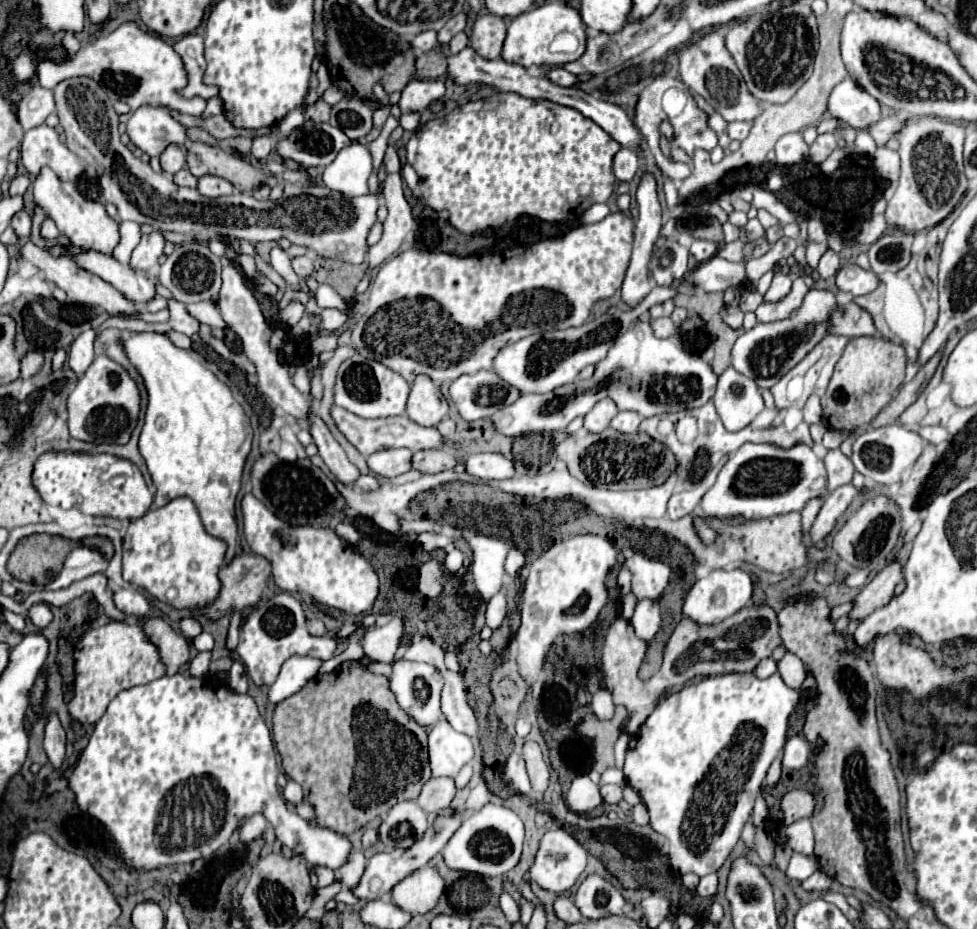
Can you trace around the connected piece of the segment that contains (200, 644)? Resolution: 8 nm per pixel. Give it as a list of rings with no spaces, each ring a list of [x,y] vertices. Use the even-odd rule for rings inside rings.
[[[203,631],[192,640],[192,644],[198,651],[211,651],[214,647],[214,638],[210,633]]]

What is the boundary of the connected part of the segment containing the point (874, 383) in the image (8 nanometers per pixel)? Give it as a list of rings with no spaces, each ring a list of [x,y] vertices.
[[[874,337],[850,339],[844,355],[834,367],[834,375],[822,397],[826,427],[838,431],[854,431],[868,425],[876,417],[876,413],[896,395],[898,387],[904,381],[904,369],[906,353],[902,345]]]

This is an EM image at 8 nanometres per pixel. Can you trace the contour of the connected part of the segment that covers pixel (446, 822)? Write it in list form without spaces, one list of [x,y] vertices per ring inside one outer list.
[[[452,809],[450,815],[438,815],[434,825],[428,827],[424,831],[424,835],[408,849],[394,849],[394,851],[380,851],[376,855],[372,855],[366,863],[366,869],[358,881],[356,887],[352,887],[350,891],[354,893],[354,897],[358,899],[366,899],[366,901],[376,901],[376,899],[382,899],[386,897],[394,885],[398,885],[404,877],[408,877],[410,873],[418,871],[420,867],[428,865],[428,861],[442,851],[442,847],[448,843],[448,839],[456,833],[456,829],[462,825],[462,819],[464,819],[464,811],[462,809]]]

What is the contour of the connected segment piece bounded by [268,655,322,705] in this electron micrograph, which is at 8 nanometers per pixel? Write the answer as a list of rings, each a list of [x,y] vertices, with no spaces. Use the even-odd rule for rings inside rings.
[[[298,655],[290,657],[282,665],[278,679],[272,683],[272,687],[268,691],[270,703],[278,705],[280,701],[298,693],[306,685],[306,681],[316,677],[320,663],[322,663],[320,659],[312,659],[312,657],[298,657]]]

